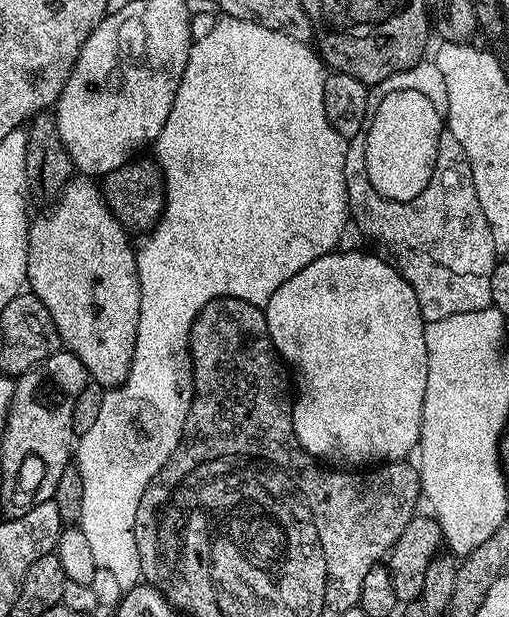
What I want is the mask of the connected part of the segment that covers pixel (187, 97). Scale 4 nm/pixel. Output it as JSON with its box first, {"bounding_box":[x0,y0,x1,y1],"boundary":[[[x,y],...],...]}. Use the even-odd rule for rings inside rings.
{"bounding_box":[73,16,366,592],"boundary":[[[226,16],[220,17],[214,28],[213,32],[210,33],[208,37],[202,37],[191,43],[191,51],[189,52],[189,60],[185,64],[185,72],[181,76],[181,84],[177,88],[177,96],[173,100],[173,108],[169,112],[169,120],[165,120],[165,128],[161,128],[159,137],[155,139],[153,143],[153,151],[155,150],[154,157],[157,159],[157,165],[160,170],[163,171],[163,181],[165,183],[165,194],[169,199],[169,205],[164,209],[163,216],[157,224],[157,231],[159,230],[157,236],[153,237],[145,246],[145,250],[136,253],[135,263],[139,269],[139,323],[137,324],[137,340],[135,341],[135,359],[131,365],[131,371],[127,376],[127,381],[123,383],[122,386],[118,388],[111,388],[106,391],[106,396],[104,402],[101,404],[101,412],[98,413],[97,420],[94,421],[93,428],[89,429],[89,432],[78,435],[77,438],[77,449],[74,451],[73,458],[77,463],[81,476],[83,477],[83,499],[81,500],[81,516],[78,520],[79,529],[85,532],[85,536],[89,540],[89,544],[93,551],[93,560],[97,560],[99,569],[105,572],[110,572],[115,579],[117,579],[117,584],[121,584],[121,588],[124,592],[132,590],[134,586],[140,585],[141,582],[141,560],[139,559],[139,553],[137,552],[137,540],[135,539],[135,517],[137,516],[137,508],[141,504],[141,496],[145,496],[145,488],[147,487],[148,481],[153,476],[157,476],[157,472],[161,472],[163,465],[169,460],[169,456],[173,456],[173,452],[177,448],[177,444],[181,440],[183,435],[183,425],[187,419],[187,412],[190,406],[190,399],[188,396],[189,390],[189,380],[187,377],[187,359],[189,343],[191,341],[191,326],[195,322],[197,317],[197,312],[205,308],[207,302],[211,302],[214,298],[240,298],[245,300],[249,304],[258,306],[260,308],[266,307],[267,302],[273,296],[273,292],[277,292],[277,288],[281,288],[281,284],[285,284],[285,280],[293,280],[293,276],[297,276],[297,272],[301,272],[301,268],[305,268],[309,264],[313,264],[313,260],[317,260],[321,256],[332,253],[338,247],[339,250],[343,251],[353,251],[360,250],[364,247],[366,243],[366,238],[360,230],[360,226],[354,222],[349,223],[349,207],[347,205],[347,148],[349,145],[348,139],[345,139],[339,135],[337,128],[333,128],[333,124],[329,124],[329,116],[325,116],[325,80],[329,73],[328,67],[325,65],[322,57],[314,49],[311,51],[312,47],[305,42],[298,42],[293,40],[289,36],[285,36],[281,32],[276,30],[270,30],[261,25],[260,22],[252,20],[250,17],[244,16],[241,18],[228,18]],[[291,66],[299,66],[299,198],[187,198],[187,194],[183,194],[183,186],[291,186]],[[139,410],[144,410],[147,414],[152,414],[159,422],[139,422]]]}

